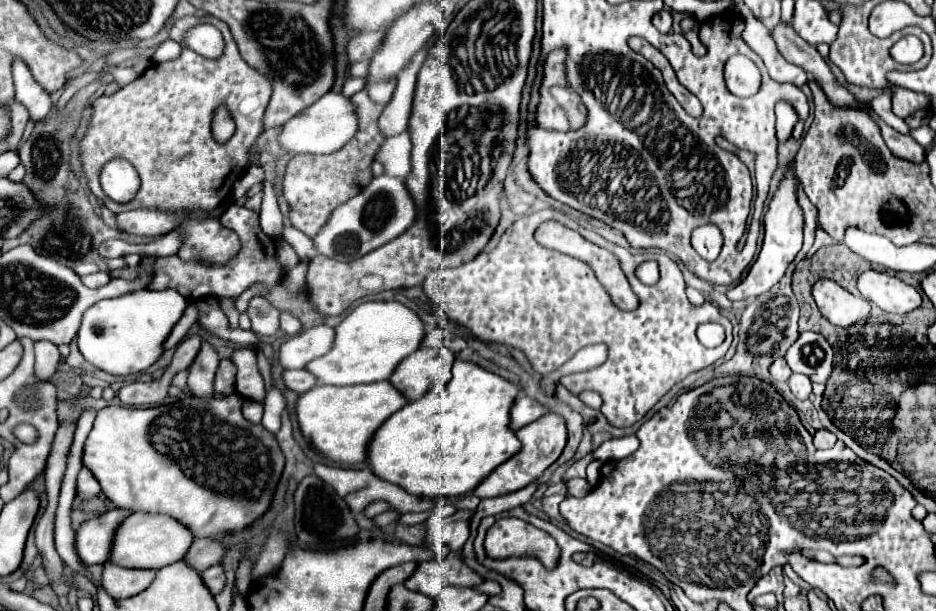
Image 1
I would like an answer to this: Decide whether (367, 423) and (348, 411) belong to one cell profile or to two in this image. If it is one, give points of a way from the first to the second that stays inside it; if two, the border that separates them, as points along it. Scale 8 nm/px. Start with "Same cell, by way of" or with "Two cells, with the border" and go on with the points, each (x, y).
Same cell, by way of (356, 421)

